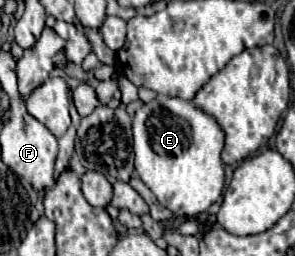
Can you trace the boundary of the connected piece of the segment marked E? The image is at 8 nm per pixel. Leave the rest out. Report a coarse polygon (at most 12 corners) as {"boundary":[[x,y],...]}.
{"boundary":[[193,101],[133,115],[135,171],[177,217],[221,197],[225,133]]}

